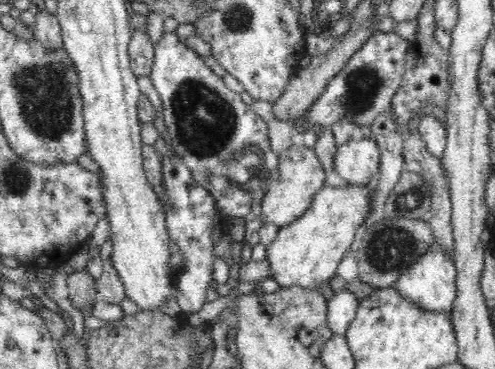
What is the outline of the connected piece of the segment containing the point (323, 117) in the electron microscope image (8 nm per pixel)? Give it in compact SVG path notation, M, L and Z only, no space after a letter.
M377 32L374 34L373 38L370 38L352 56L352 59L346 62L346 66L328 82L324 92L315 100L310 110L304 114L303 117L307 122L304 124L305 130L301 133L301 136L306 130L312 129L316 123L323 128L334 126L336 122L354 122L357 126L371 127L380 114L384 114L391 108L392 97L396 94L396 90L398 90L398 86L402 82L404 61L408 50L407 40L395 32Z

